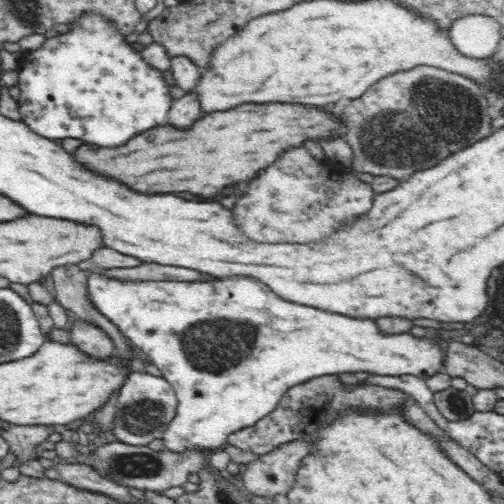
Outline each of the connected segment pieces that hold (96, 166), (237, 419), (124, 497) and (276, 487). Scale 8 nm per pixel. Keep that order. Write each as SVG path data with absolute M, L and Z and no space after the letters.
M242 104L240 108L232 108L228 112L212 112L212 116L202 116L190 128L154 128L132 138L122 148L108 150L82 143L72 152L72 158L92 174L124 180L124 184L128 184L128 188L136 188L136 192L192 192L200 196L214 196L232 182L254 178L256 172L270 166L286 146L298 146L308 136L316 138L320 134L336 132L338 128L340 126L332 122L328 114L322 114L314 108L304 108L300 104Z
M92 274L88 288L100 312L152 359L161 376L176 392L176 414L168 428L161 432L165 448L174 453L197 450L208 454L224 449L228 436L268 416L294 385L327 374L370 372L375 375L416 375L426 380L442 366L442 352L436 340L414 338L406 333L384 334L372 320L356 320L356 317L284 300L251 277L200 284L195 281L127 282Z
M53 464L53 469L60 474L60 481L64 481L76 488L86 489L95 493L108 495L121 503L132 503L136 500L129 488L118 486L111 480L102 478L93 468L86 464Z
M296 439L273 448L266 455L259 455L248 463L242 480L252 495L272 500L276 494L287 494L295 483L301 460L309 455L309 444Z

